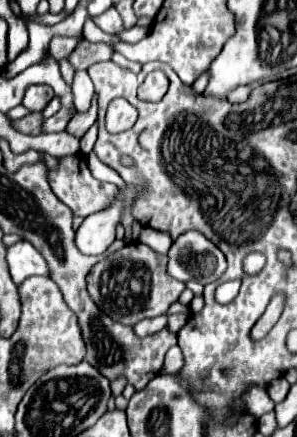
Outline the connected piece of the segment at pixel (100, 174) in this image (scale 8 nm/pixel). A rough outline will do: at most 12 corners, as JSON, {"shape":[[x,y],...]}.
{"shape":[[94,152],[87,155],[92,175],[113,183],[120,191],[125,182],[115,170],[101,162]]}

